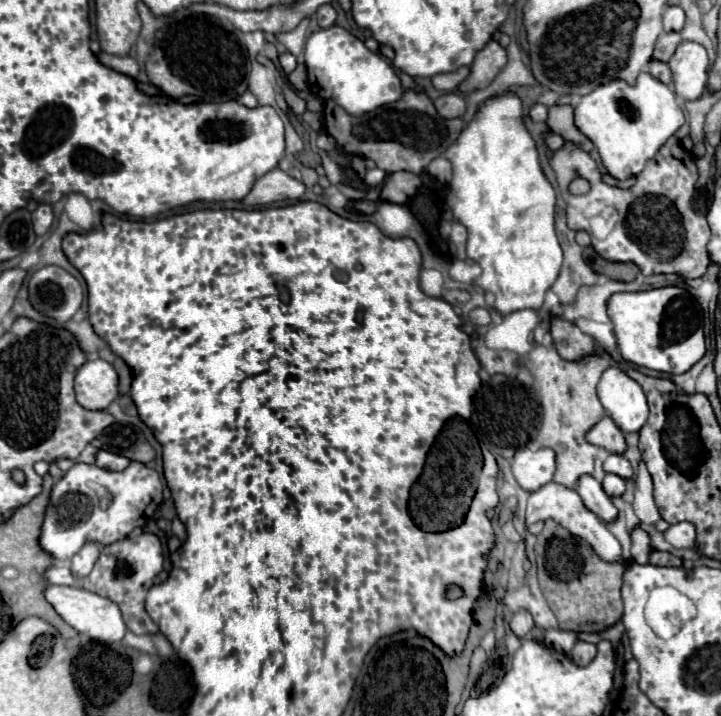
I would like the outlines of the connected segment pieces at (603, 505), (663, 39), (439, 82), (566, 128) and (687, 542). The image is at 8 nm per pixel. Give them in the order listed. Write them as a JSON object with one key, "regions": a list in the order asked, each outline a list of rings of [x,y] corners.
{"regions":[[[[582,474],[576,480],[576,492],[582,498],[584,506],[588,510],[592,510],[594,514],[598,514],[604,522],[612,522],[616,518],[618,510],[612,506],[612,502],[606,496],[602,484],[598,480],[594,480],[590,474]]],[[[678,32],[662,34],[658,38],[658,42],[656,42],[656,48],[654,48],[654,56],[652,58],[660,60],[660,62],[668,62],[672,58],[672,54],[676,52],[676,48],[678,48],[680,42],[682,42],[682,38],[680,38]]],[[[462,66],[462,68],[458,68],[458,70],[454,70],[454,72],[434,76],[434,78],[432,78],[432,84],[434,84],[434,88],[438,88],[438,90],[452,92],[452,90],[456,90],[456,88],[464,82],[464,78],[466,78],[468,74],[470,74],[470,68],[468,68],[468,66]]],[[[550,106],[546,124],[552,132],[560,134],[564,140],[570,140],[570,142],[578,144],[586,152],[592,150],[590,138],[584,136],[574,124],[574,108],[572,106]]],[[[678,522],[664,532],[664,540],[676,548],[694,548],[696,530],[690,522]]]]}

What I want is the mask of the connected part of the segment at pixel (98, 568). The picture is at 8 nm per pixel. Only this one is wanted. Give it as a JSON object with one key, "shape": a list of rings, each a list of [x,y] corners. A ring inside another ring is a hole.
{"shape":[[[140,534],[140,536],[130,536],[120,542],[104,546],[92,572],[86,578],[82,578],[82,586],[94,594],[106,596],[112,602],[116,602],[122,610],[124,622],[130,632],[160,634],[158,626],[152,622],[152,618],[144,610],[144,598],[150,586],[154,584],[154,578],[162,570],[164,570],[164,546],[160,538],[156,534]]]}

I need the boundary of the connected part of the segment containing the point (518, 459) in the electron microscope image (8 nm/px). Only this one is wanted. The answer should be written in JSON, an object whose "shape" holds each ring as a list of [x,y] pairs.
{"shape":[[[520,448],[512,458],[514,478],[526,492],[536,492],[544,484],[552,482],[554,468],[556,462],[554,462],[554,452],[550,448],[540,448],[540,450]]]}

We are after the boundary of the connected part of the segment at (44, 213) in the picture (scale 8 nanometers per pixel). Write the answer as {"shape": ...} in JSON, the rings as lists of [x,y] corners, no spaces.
{"shape":[[[38,204],[38,208],[32,212],[32,222],[34,222],[34,232],[38,236],[46,234],[52,226],[54,214],[52,214],[52,206],[50,204]]]}

